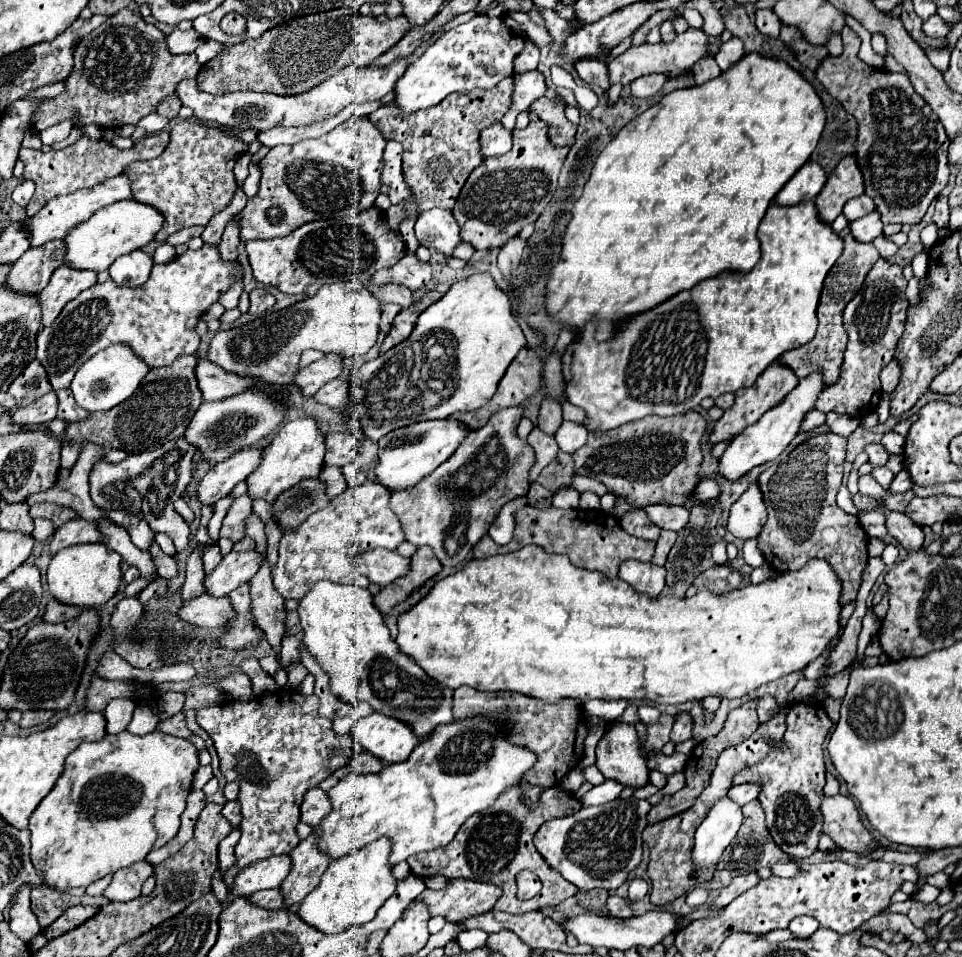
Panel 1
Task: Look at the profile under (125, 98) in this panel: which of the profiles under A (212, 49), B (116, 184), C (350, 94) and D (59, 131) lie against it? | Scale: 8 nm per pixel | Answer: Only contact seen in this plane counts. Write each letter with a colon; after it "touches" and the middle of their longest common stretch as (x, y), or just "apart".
A: touches (197, 59)
B: apart
C: touches (183, 82)
D: touches (59, 123)

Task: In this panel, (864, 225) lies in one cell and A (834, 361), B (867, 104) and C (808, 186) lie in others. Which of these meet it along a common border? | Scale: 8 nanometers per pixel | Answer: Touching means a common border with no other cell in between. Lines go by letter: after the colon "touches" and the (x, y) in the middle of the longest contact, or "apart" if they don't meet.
A: touches (859, 241)
B: touches (880, 216)
C: apart

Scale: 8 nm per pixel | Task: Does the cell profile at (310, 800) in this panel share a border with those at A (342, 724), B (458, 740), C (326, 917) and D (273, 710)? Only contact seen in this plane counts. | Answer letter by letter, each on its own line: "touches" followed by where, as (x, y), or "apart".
A: apart
B: touches (328, 812)
C: apart
D: touches (302, 800)

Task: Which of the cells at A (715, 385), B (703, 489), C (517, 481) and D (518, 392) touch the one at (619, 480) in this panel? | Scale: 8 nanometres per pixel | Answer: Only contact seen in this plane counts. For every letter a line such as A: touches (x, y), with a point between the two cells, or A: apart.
A: touches (640, 418)
B: touches (692, 490)
C: apart
D: apart

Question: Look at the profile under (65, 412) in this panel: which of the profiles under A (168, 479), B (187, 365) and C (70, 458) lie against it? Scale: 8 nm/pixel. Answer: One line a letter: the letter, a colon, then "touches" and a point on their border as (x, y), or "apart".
A: apart
B: touches (82, 420)
C: apart

